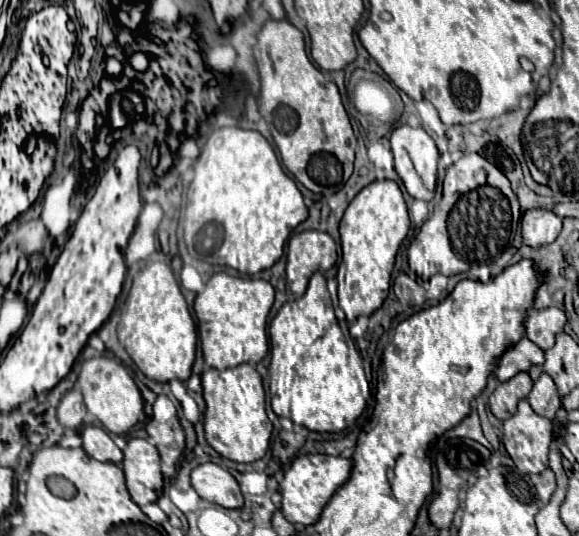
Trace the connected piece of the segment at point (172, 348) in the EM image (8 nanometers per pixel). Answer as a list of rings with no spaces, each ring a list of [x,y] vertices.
[[[147,263],[135,277],[127,303],[117,325],[119,341],[145,373],[145,377],[167,383],[173,379],[187,381],[197,351],[197,327],[189,313],[187,301],[167,263]]]

